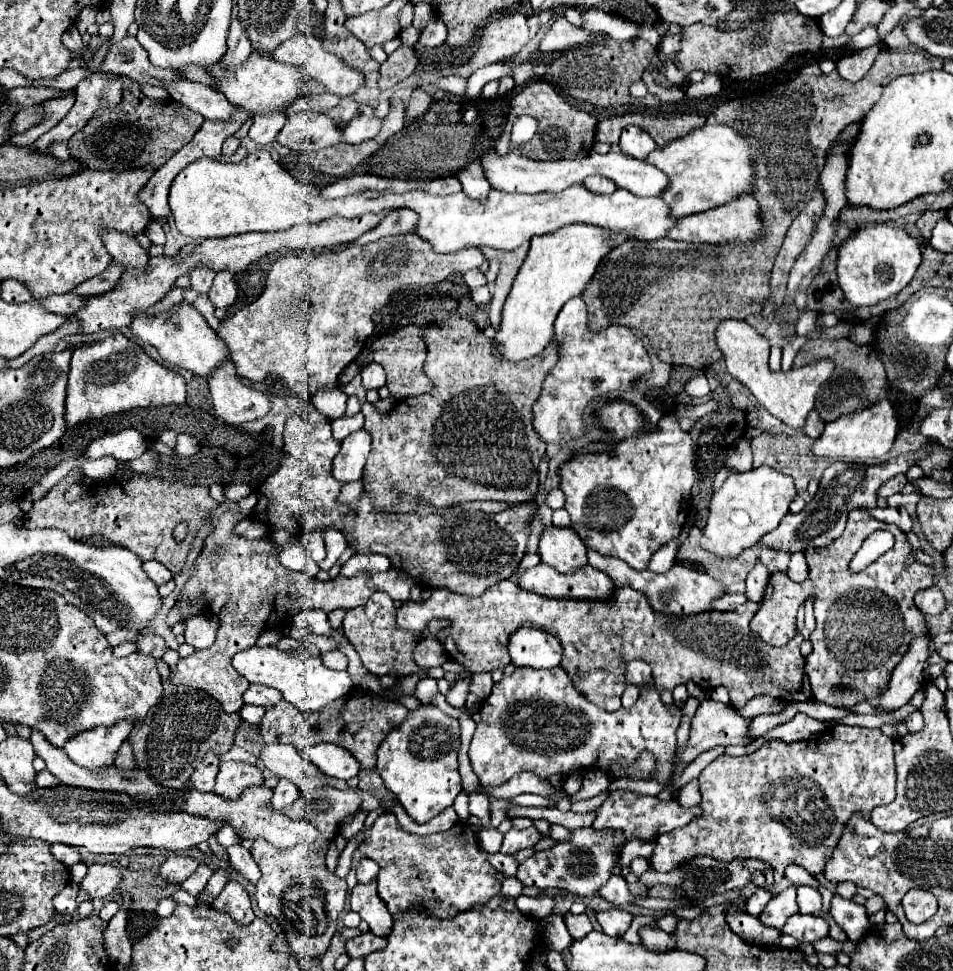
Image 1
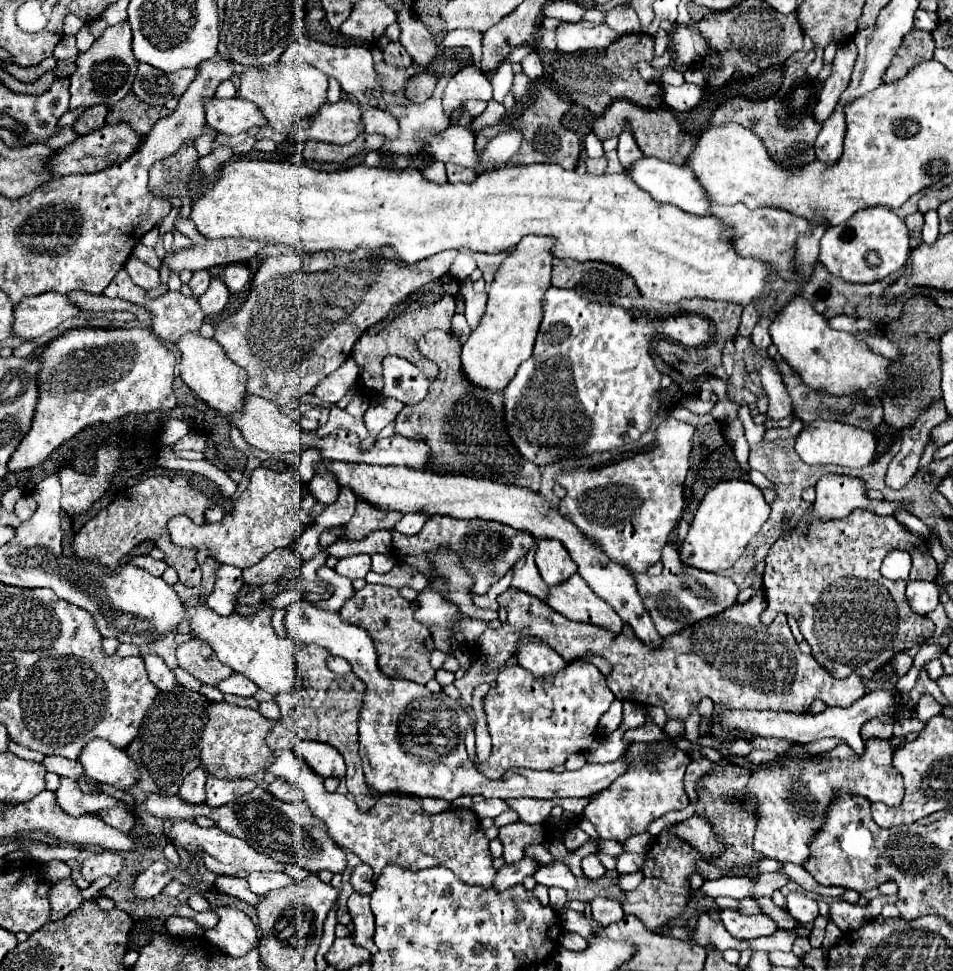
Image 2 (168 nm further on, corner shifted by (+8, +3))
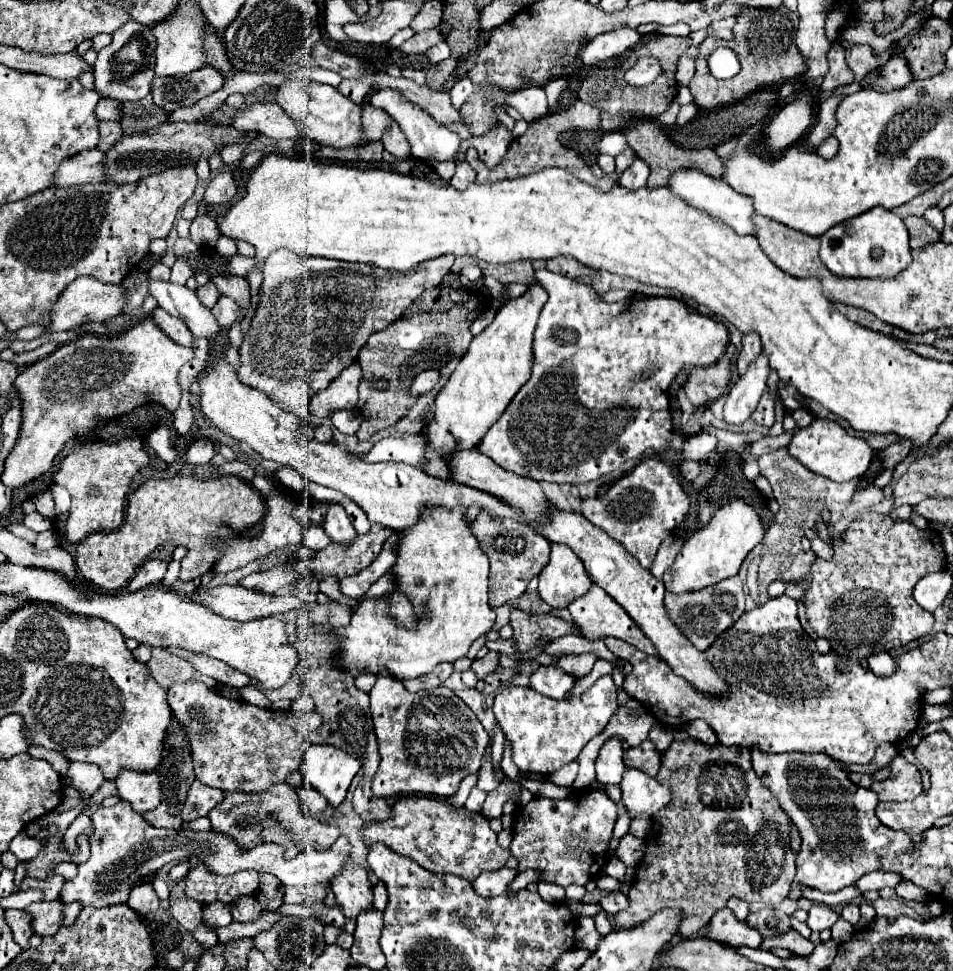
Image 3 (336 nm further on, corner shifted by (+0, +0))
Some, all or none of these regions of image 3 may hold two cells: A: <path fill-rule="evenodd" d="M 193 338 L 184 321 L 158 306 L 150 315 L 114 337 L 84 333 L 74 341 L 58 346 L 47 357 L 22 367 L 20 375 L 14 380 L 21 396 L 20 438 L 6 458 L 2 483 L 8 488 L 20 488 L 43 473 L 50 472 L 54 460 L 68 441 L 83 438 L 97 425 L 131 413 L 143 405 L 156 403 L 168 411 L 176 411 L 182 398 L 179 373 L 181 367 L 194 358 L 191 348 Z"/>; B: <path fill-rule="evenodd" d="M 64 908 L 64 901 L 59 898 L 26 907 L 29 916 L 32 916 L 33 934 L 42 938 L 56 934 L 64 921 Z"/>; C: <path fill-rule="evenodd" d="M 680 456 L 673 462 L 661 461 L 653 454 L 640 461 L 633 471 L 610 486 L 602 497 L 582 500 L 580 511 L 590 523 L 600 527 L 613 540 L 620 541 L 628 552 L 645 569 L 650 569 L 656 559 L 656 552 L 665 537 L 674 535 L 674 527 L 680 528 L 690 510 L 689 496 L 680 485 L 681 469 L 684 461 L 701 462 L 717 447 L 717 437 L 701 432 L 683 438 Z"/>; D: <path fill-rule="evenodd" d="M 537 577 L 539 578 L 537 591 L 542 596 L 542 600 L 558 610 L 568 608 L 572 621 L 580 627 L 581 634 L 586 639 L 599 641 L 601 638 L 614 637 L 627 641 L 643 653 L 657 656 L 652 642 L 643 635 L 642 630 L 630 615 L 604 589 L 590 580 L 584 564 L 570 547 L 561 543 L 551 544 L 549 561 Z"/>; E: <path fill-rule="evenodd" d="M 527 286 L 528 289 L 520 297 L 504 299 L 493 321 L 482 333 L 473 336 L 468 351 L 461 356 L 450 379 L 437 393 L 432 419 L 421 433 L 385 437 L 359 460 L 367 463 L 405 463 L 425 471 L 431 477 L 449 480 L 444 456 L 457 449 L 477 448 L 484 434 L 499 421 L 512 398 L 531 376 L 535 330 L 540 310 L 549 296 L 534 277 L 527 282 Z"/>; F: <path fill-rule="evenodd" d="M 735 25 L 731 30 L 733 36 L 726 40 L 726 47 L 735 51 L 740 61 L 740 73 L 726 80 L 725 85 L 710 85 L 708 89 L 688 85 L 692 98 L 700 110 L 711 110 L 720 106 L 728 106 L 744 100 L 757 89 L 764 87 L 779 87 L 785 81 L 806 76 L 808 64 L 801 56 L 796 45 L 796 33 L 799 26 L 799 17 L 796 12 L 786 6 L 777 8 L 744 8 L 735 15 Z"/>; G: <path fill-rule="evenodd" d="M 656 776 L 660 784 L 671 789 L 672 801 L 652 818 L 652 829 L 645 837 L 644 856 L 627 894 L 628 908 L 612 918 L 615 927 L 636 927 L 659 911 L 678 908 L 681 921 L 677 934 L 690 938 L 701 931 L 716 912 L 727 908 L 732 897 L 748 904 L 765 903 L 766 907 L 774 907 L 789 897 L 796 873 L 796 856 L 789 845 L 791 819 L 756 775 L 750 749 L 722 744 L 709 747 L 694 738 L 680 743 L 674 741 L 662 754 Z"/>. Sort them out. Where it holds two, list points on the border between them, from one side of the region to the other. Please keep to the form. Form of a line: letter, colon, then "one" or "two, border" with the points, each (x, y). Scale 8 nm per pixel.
A: two, border (149, 315), (150, 319), (176, 343), (190, 347)
B: one
C: one
D: two, border (593, 583), (584, 594), (577, 596), (566, 607)
E: two, border (420, 433), (425, 437), (428, 445), (425, 453), (428, 461), (425, 470)
F: one
G: one

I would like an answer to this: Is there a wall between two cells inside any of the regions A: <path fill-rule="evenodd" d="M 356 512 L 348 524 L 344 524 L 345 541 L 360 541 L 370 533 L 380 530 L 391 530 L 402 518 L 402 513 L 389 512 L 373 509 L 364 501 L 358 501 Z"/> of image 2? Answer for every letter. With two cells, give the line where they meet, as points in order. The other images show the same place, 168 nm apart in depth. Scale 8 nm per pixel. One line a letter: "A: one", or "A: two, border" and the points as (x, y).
A: one

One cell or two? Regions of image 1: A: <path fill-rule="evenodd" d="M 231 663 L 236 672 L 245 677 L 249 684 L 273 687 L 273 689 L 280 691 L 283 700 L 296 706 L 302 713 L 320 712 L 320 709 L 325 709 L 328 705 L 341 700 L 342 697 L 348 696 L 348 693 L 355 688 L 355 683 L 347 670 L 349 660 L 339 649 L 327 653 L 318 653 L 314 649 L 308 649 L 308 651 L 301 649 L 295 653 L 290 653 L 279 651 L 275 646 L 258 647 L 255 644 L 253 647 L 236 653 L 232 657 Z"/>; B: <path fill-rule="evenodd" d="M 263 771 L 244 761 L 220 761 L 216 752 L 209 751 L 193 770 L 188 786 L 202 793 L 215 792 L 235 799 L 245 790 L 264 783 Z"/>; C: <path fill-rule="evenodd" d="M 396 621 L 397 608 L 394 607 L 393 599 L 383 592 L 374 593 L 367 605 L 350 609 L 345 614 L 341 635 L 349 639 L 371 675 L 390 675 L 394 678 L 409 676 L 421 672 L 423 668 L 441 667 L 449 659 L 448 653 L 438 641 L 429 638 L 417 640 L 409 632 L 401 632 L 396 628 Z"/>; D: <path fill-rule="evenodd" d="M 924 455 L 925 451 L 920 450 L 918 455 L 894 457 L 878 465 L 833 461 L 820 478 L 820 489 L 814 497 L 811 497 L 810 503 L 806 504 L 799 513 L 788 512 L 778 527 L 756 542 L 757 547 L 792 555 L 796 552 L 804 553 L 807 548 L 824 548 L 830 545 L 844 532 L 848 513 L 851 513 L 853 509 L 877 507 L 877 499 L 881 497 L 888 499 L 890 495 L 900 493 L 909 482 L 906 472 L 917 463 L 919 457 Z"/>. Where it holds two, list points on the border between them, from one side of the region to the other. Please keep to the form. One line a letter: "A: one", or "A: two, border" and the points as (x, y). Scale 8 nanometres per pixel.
A: two, border (321, 653), (320, 659), (326, 666), (335, 670), (346, 670)
B: two, border (220, 761), (214, 778), (213, 791)
C: two, border (419, 640), (413, 648), (412, 658), (422, 668)
D: two, border (905, 474), (898, 473), (886, 480), (877, 489), (877, 498)

